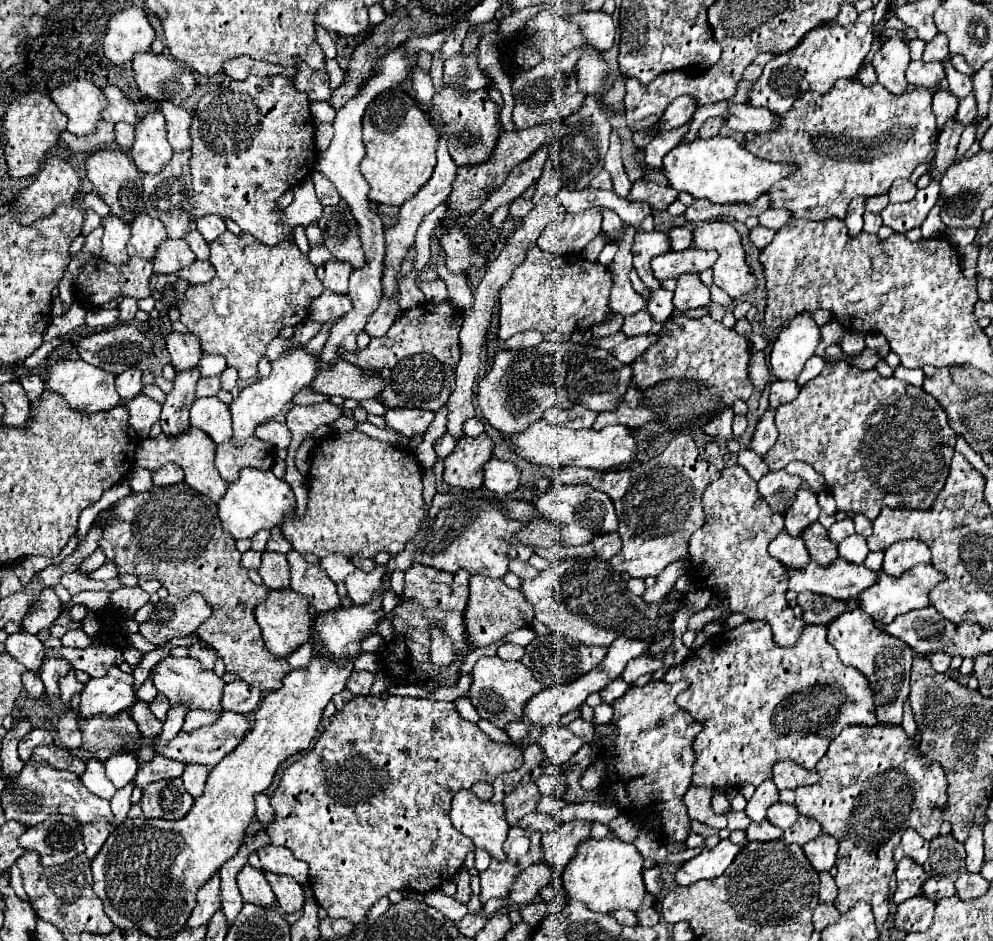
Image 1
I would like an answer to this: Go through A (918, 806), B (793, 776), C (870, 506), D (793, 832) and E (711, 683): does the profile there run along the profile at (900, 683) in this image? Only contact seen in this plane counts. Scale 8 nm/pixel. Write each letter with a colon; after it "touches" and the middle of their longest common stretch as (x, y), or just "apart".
A: touches (889, 724)
B: apart
C: apart
D: apart
E: touches (857, 669)

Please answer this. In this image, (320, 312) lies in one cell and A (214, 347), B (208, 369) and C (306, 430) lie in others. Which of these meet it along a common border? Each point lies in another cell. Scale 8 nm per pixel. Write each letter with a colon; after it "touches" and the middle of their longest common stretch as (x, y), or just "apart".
A: touches (311, 302)
B: apart
C: apart

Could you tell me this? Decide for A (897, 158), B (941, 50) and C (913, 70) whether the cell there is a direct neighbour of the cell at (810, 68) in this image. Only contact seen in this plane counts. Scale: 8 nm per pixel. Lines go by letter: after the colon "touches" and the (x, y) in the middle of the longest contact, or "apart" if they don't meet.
A: touches (813, 92)
B: apart
C: apart

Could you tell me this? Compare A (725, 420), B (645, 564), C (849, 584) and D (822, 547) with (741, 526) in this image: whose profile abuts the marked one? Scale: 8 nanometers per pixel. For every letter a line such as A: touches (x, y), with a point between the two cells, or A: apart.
A: apart
B: touches (703, 510)
C: touches (787, 579)
D: apart

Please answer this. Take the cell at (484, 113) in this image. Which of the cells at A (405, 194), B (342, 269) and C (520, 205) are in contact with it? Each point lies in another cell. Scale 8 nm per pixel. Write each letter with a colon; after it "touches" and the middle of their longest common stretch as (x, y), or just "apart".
A: touches (428, 114)
B: apart
C: apart

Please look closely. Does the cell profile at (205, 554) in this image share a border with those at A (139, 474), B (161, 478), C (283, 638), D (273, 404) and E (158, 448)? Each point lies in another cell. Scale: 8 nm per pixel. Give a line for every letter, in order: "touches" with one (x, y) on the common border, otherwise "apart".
A: touches (143, 491)
B: touches (169, 484)
C: touches (261, 630)
D: apart
E: touches (200, 492)

